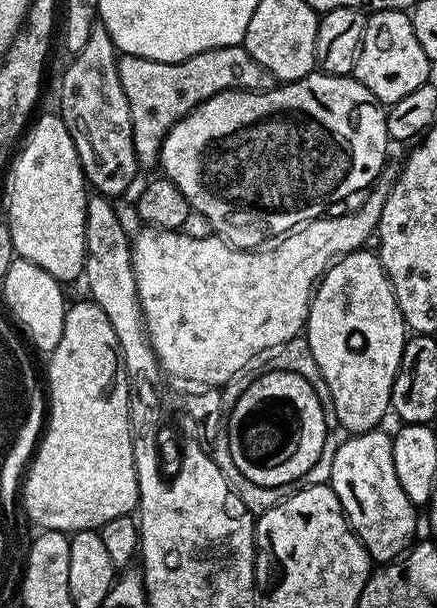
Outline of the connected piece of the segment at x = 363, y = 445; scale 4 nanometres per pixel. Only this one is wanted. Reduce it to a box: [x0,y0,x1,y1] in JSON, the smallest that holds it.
[328,429,419,564]

